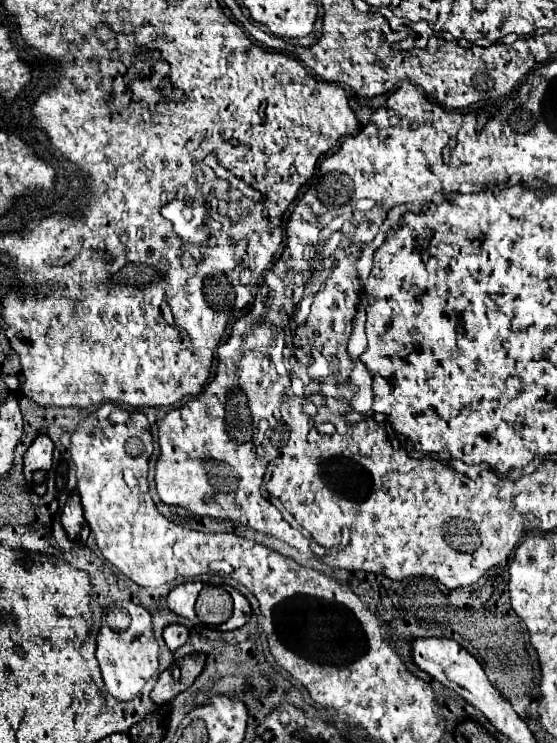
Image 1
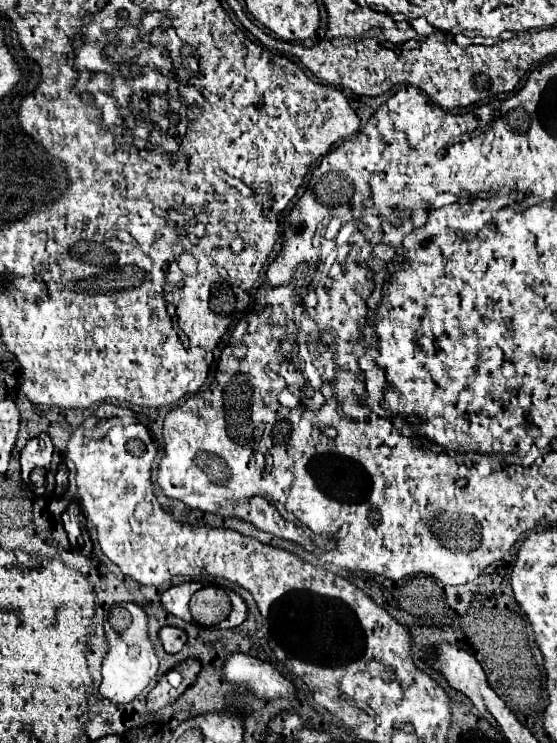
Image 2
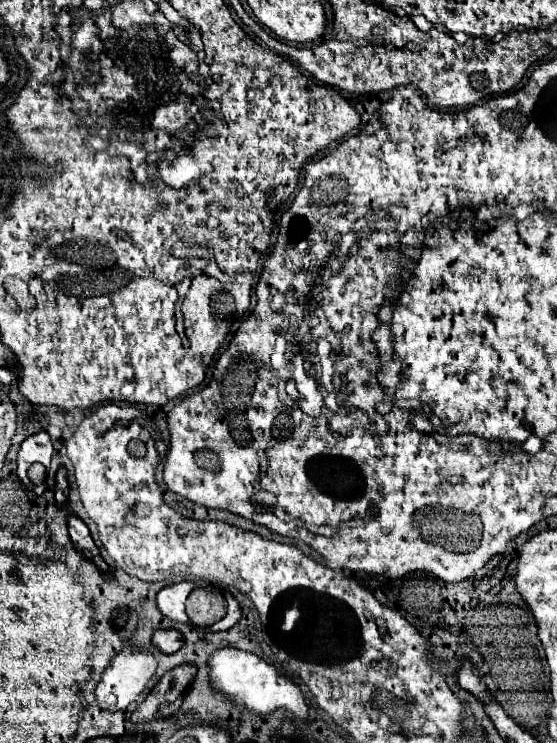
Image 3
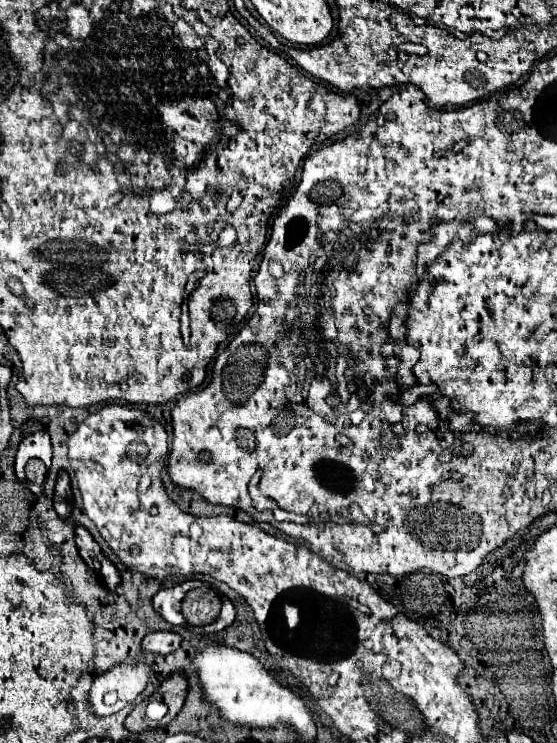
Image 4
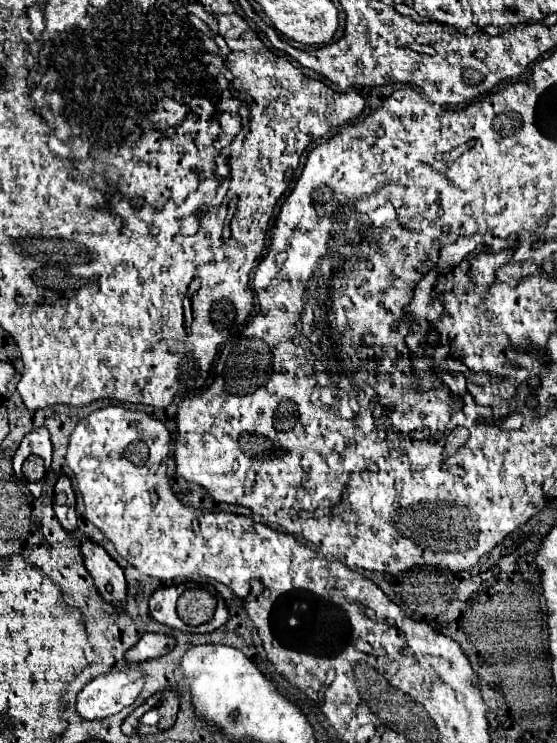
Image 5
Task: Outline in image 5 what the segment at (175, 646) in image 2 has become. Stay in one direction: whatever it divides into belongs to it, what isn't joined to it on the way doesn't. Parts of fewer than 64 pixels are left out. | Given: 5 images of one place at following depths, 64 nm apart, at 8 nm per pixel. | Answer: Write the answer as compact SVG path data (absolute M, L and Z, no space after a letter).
M144 634L134 648L126 652L128 662L144 662L150 658L158 658L174 648L174 638L164 634Z

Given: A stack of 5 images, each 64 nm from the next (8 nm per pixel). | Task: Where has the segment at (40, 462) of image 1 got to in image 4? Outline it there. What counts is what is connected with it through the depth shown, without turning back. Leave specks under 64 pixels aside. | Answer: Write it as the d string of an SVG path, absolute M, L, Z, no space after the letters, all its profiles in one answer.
M46 430L28 434L26 438L22 438L18 452L16 452L16 476L18 476L18 480L24 480L24 466L30 458L40 458L50 466L52 446L50 446L50 436Z

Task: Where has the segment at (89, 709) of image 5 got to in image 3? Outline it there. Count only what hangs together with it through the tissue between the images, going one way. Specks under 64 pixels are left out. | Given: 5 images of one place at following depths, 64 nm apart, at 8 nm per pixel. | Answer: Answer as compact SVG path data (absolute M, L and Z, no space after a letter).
M126 648L104 670L96 686L96 702L106 712L128 708L156 672L156 660L138 648Z

